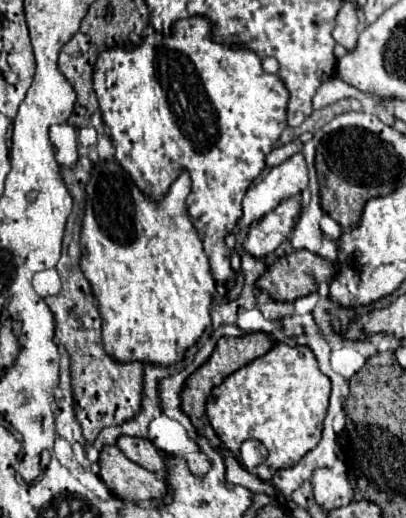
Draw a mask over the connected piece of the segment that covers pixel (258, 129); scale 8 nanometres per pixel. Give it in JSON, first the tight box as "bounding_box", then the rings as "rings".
{"bounding_box":[94,17,288,289],"rings":[[[192,17],[192,19],[182,19],[176,21],[174,31],[170,37],[164,37],[160,33],[154,33],[150,37],[146,37],[142,41],[142,45],[134,47],[134,49],[106,49],[104,53],[100,53],[96,65],[94,65],[94,91],[100,103],[100,111],[102,111],[102,121],[110,131],[110,139],[114,143],[114,157],[116,161],[122,165],[122,169],[130,175],[130,179],[144,191],[144,195],[152,201],[160,201],[164,199],[164,195],[168,193],[168,187],[172,185],[174,179],[178,179],[178,175],[182,173],[182,169],[186,169],[190,173],[192,179],[192,191],[188,195],[188,215],[192,225],[196,227],[202,243],[204,243],[204,251],[210,259],[210,267],[212,267],[212,275],[216,279],[216,283],[222,283],[226,289],[232,289],[236,283],[236,273],[230,267],[230,251],[226,247],[226,235],[234,229],[234,225],[238,223],[240,215],[242,215],[242,199],[244,193],[248,189],[248,185],[262,173],[262,169],[266,167],[264,159],[266,155],[274,149],[280,133],[286,129],[286,105],[288,105],[288,91],[284,87],[284,83],[276,77],[270,75],[262,69],[262,59],[248,51],[248,49],[240,49],[240,47],[226,47],[226,45],[218,45],[214,43],[208,35],[210,35],[212,23],[206,17]]]}

